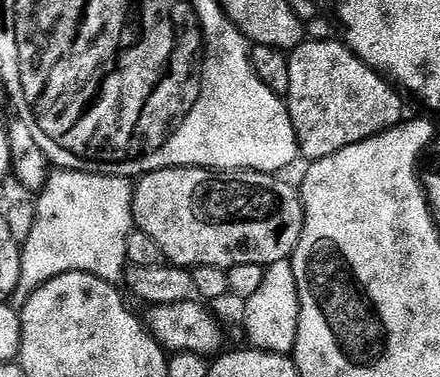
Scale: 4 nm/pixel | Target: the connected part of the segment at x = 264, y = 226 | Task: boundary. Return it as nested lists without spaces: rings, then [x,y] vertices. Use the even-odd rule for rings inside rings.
[[[175,166],[172,170],[158,170],[152,174],[144,174],[134,183],[135,199],[133,200],[133,212],[135,213],[134,225],[143,230],[161,248],[164,259],[170,265],[184,268],[197,266],[222,266],[230,268],[241,264],[257,264],[264,268],[286,262],[295,253],[297,244],[301,240],[301,232],[305,224],[305,212],[303,211],[303,196],[298,189],[295,190],[287,182],[282,182],[282,177],[273,174],[262,174],[256,170],[200,170],[197,166]]]

